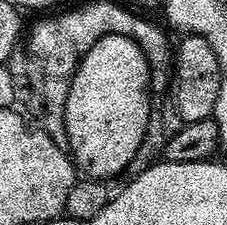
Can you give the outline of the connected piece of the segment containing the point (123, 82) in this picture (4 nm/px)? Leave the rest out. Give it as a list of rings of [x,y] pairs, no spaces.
[[[126,35],[102,36],[86,52],[73,76],[65,106],[66,134],[69,136],[67,151],[81,175],[89,179],[111,180],[115,174],[123,175],[127,171],[130,160],[134,160],[146,132],[150,109],[149,81],[146,56],[139,44]]]

